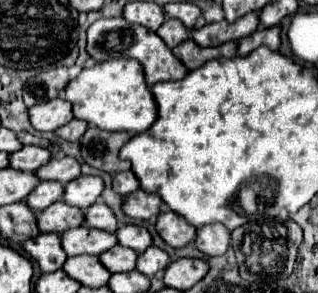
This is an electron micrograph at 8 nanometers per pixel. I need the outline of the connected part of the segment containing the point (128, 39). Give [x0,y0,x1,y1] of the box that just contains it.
[86,18,188,86]

